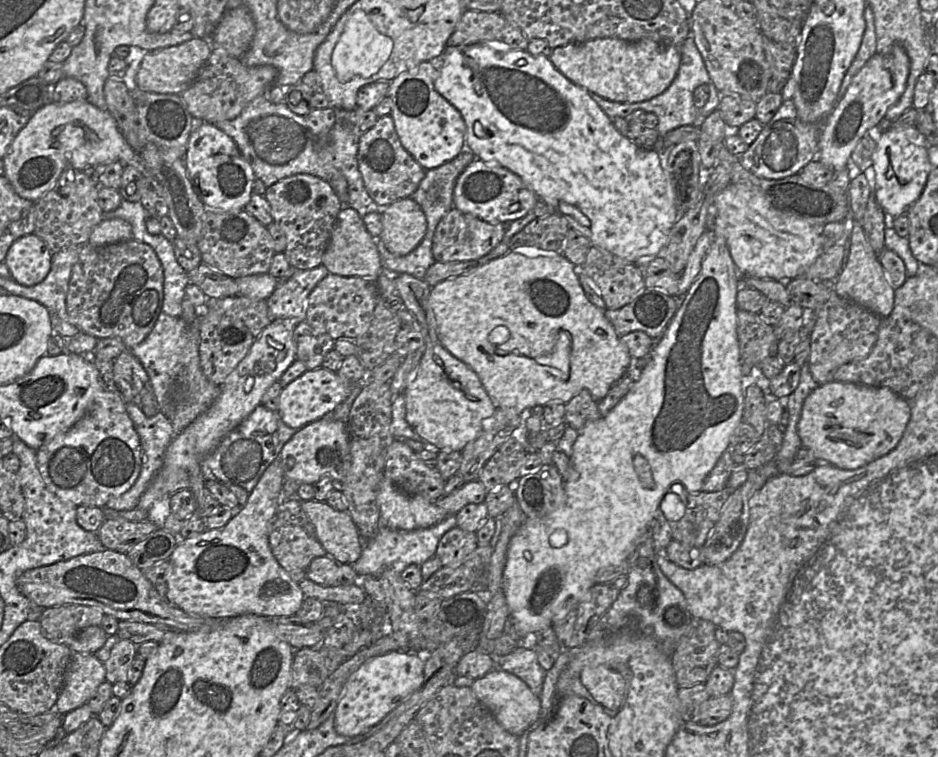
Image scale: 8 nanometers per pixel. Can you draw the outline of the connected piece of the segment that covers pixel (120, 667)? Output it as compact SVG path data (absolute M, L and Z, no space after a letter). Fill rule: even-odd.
M118 640L113 646L110 657L104 662L106 682L128 682L130 668L137 656L137 646L129 640Z

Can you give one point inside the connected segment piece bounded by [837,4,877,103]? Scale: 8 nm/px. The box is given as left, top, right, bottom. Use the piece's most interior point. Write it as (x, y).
(868, 48)

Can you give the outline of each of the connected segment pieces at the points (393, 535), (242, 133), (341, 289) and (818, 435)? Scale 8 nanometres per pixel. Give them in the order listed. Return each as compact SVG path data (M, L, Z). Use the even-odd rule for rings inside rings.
M450 515L433 526L410 531L385 527L380 525L379 519L378 532L370 540L363 541L360 557L350 565L358 575L372 575L378 579L380 574L387 568L392 568L401 574L407 566L411 564L421 566L425 561L435 556L441 537L456 525L455 515Z
M260 96L255 98L237 118L214 125L233 139L256 178L260 179L266 188L296 174L313 175L330 184L332 174L341 172L348 183L347 205L355 209L361 217L372 212L382 214L382 207L368 194L358 167L358 149L362 132L357 127L356 121L350 126L343 126L336 121L329 133L328 143L321 148L315 148L305 117L292 112L284 102L274 104L265 96Z
M328 274L311 291L305 314L305 322L332 339L355 340L369 329L379 294L375 279L344 277Z
M831 381L819 385L804 400L797 425L802 448L809 449L821 463L843 470L855 470L892 451L910 421L910 402L889 388Z

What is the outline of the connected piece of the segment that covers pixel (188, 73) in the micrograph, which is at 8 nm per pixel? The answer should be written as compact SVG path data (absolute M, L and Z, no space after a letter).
M194 38L177 46L148 51L143 54L136 75L136 87L146 92L180 95L191 85L211 52L210 45L200 38Z

